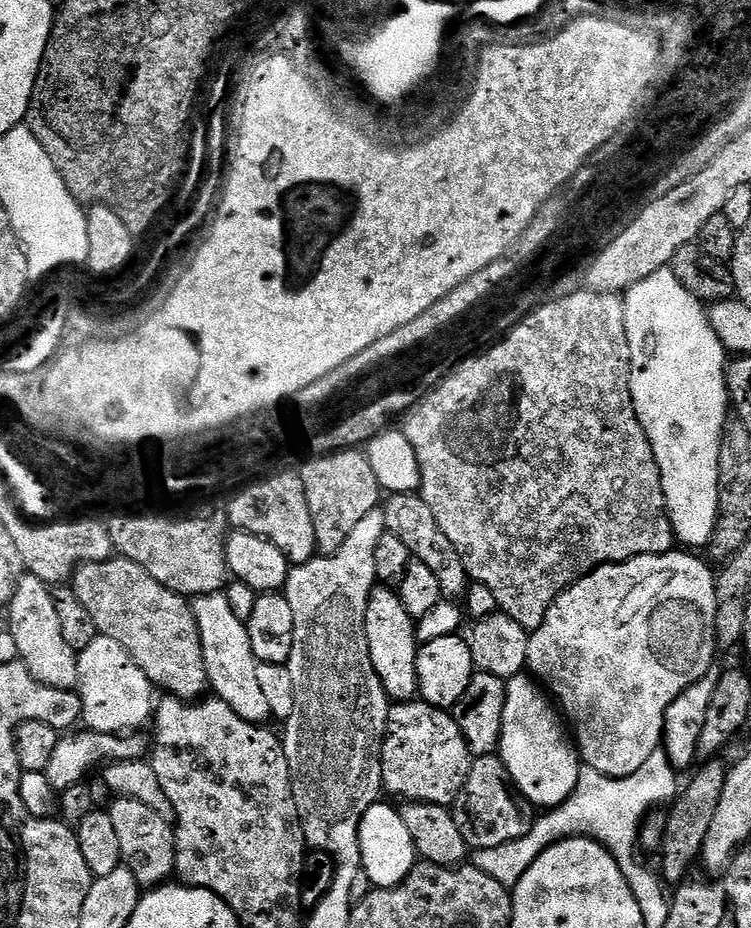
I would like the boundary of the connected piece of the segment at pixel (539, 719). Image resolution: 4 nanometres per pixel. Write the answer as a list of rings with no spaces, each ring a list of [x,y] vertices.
[[[531,675],[512,676],[506,681],[506,706],[502,710],[502,732],[498,755],[506,766],[508,779],[512,781],[517,793],[537,809],[538,807],[540,810],[557,808],[576,788],[582,761],[566,731],[565,721],[557,705],[545,695],[541,685]]]

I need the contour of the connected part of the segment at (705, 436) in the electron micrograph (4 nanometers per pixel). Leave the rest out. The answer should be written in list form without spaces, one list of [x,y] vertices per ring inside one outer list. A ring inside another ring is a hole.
[[[671,267],[660,268],[654,274],[642,278],[638,283],[627,289],[622,296],[624,302],[624,321],[626,322],[626,338],[630,346],[630,358],[628,377],[630,378],[630,394],[634,402],[634,410],[650,446],[654,450],[654,458],[660,467],[660,481],[664,491],[664,504],[668,508],[668,521],[672,523],[672,531],[675,539],[680,540],[685,549],[700,550],[712,541],[714,526],[716,525],[716,515],[718,514],[718,450],[720,449],[720,439],[724,433],[724,425],[729,423],[730,401],[728,398],[728,387],[726,385],[726,349],[722,341],[716,336],[708,321],[708,313],[705,305],[678,282],[678,278],[672,273]]]

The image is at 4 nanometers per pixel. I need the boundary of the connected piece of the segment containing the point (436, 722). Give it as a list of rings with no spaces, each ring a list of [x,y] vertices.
[[[413,698],[403,702],[396,702],[393,703],[391,707],[389,707],[388,729],[384,731],[384,745],[382,746],[382,750],[380,751],[380,761],[382,762],[382,778],[384,779],[383,791],[387,793],[387,795],[389,792],[389,794],[392,796],[401,796],[400,800],[404,802],[420,801],[422,803],[451,806],[456,803],[456,798],[460,795],[462,786],[464,785],[466,778],[470,774],[470,766],[472,765],[473,759],[474,757],[472,755],[472,751],[468,748],[466,738],[464,737],[462,730],[458,726],[455,715],[453,715],[451,711],[430,706],[419,698]]]

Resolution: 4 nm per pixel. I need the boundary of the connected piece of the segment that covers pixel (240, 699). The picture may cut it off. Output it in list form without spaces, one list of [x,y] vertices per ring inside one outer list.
[[[218,591],[209,596],[197,596],[190,604],[192,617],[200,631],[208,683],[211,691],[228,703],[239,716],[252,724],[260,724],[267,721],[264,719],[269,719],[270,713],[266,694],[262,694],[262,686],[258,686],[258,661],[250,646],[248,625],[232,609],[231,602],[224,595],[223,591]]]

